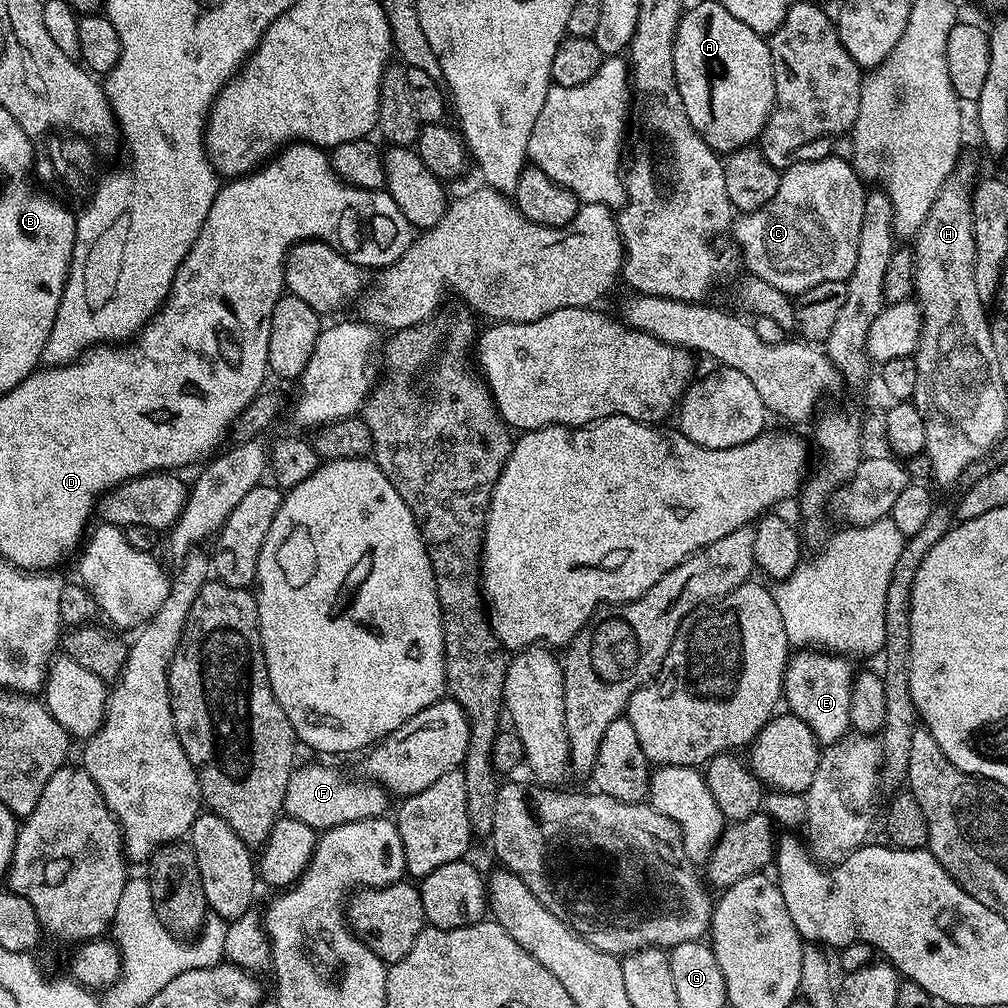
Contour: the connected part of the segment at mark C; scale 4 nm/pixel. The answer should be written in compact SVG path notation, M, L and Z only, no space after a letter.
M833 154L823 160L800 162L783 169L778 194L761 208L735 217L730 236L736 239L748 267L745 269L751 275L789 294L810 290L810 286L818 286L818 282L847 281L858 258L858 234L862 230L866 184L851 163L847 159L839 160L838 156Z

